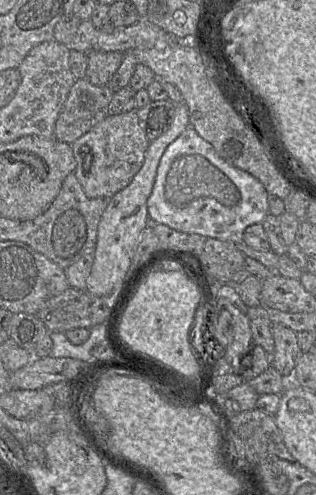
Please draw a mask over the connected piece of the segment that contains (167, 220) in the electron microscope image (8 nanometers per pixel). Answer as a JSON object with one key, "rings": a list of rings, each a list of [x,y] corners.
{"rings":[[[189,126],[163,153],[151,195],[147,200],[149,218],[187,235],[199,234],[234,243],[243,242],[245,229],[262,224],[269,213],[269,194],[264,185],[250,173],[236,168],[221,158],[213,146]]]}

